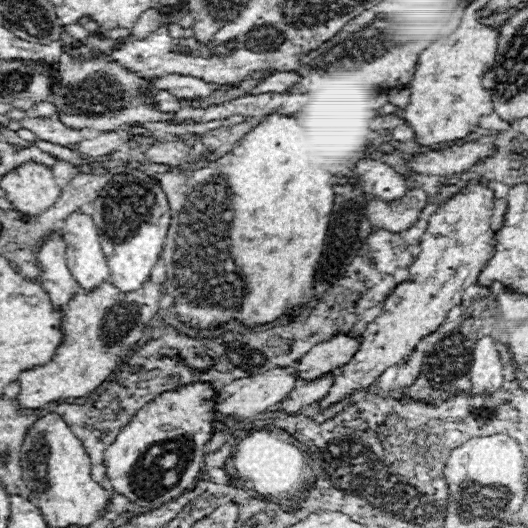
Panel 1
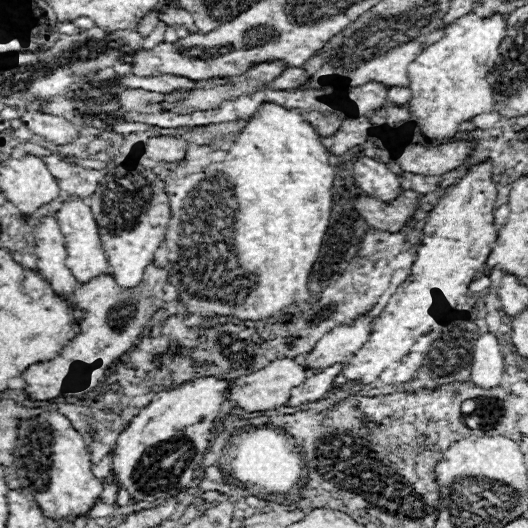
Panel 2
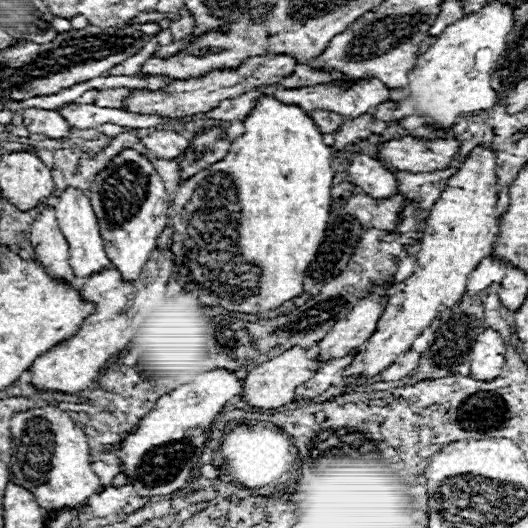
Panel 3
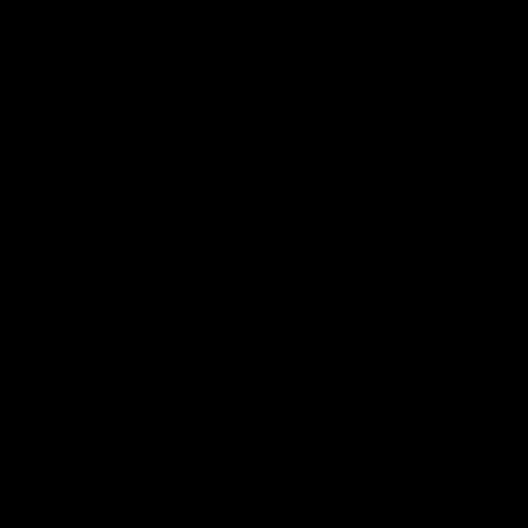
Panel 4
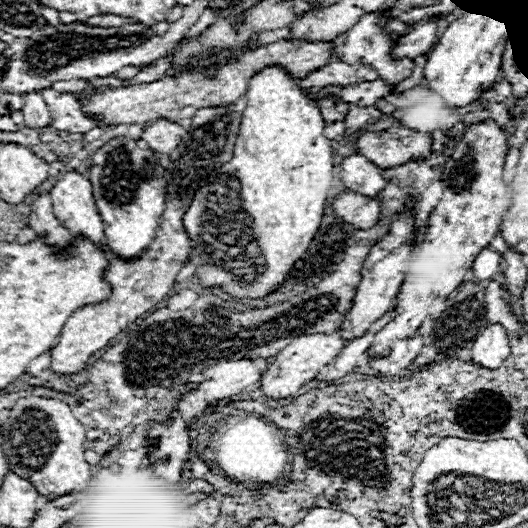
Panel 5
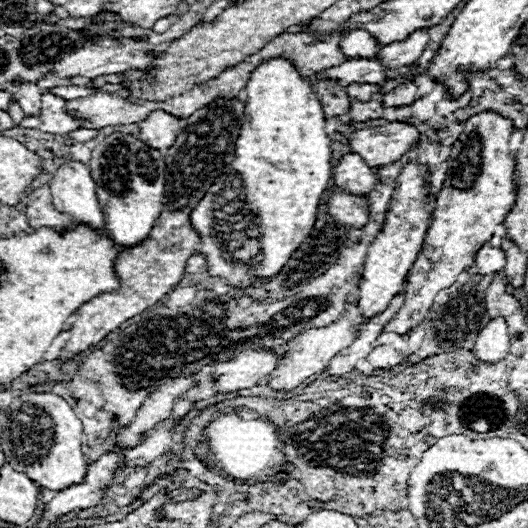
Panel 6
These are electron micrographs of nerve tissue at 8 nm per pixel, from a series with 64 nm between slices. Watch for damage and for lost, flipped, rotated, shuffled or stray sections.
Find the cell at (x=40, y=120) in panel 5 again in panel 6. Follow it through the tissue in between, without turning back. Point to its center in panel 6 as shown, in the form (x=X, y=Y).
(x=29, y=97)

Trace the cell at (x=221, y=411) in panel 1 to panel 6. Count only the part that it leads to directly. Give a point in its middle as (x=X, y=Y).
(x=308, y=355)

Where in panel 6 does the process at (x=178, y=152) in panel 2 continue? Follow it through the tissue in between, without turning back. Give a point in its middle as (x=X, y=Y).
(x=161, y=130)

